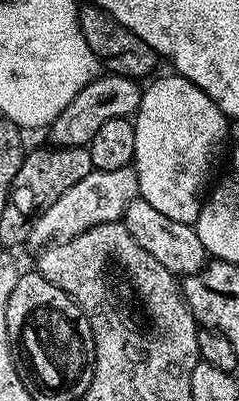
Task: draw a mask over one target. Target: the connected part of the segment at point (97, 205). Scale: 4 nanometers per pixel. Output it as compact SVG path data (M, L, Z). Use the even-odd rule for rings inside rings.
M130 165L116 171L92 169L91 174L85 176L85 180L77 180L77 184L69 188L69 192L65 192L54 204L49 204L49 208L45 208L45 212L33 224L30 245L42 248L48 244L64 242L73 236L81 236L81 232L97 224L120 221L127 205L138 197L137 176Z

